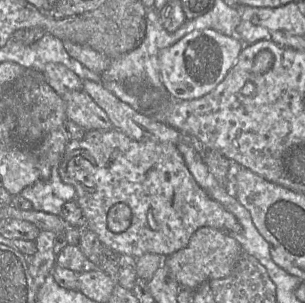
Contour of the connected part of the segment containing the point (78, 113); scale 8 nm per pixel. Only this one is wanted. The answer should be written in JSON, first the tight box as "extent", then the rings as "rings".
{"extent":[61,90,114,131],"rings":[[[84,90],[68,91],[61,97],[65,103],[67,119],[85,131],[109,130],[114,127],[106,112]]]}

